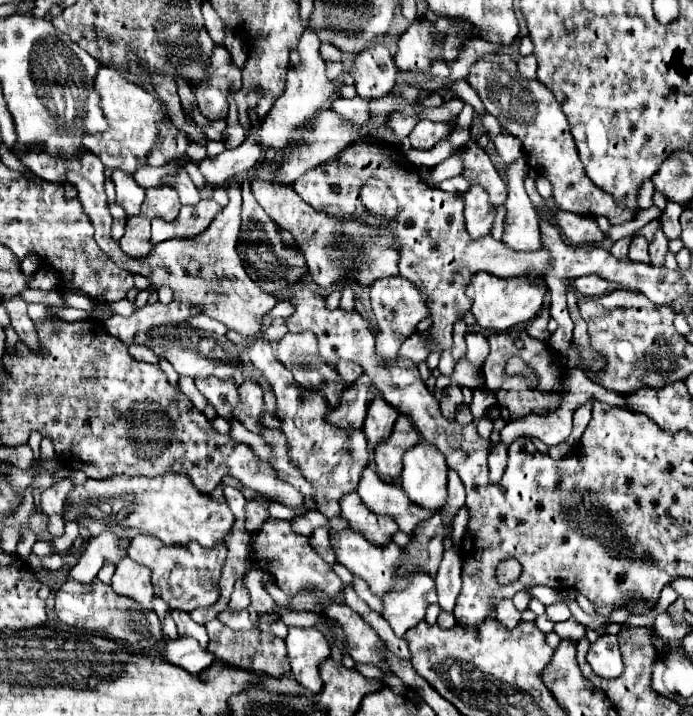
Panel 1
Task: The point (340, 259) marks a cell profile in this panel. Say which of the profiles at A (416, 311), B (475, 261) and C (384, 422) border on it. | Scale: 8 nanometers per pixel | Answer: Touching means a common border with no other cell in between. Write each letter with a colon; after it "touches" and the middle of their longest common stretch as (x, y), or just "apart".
A: touches (383, 278)
B: touches (396, 246)
C: apart

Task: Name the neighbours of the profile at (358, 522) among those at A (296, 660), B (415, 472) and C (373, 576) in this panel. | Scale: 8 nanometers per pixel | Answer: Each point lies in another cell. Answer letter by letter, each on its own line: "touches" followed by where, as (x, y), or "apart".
A: apart
B: apart
C: touches (367, 539)

